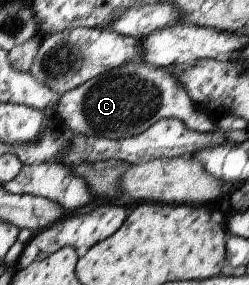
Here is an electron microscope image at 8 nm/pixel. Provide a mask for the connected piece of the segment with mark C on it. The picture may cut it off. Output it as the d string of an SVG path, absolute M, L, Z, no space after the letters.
M129 61L64 93L57 105L57 116L57 122L67 125L73 133L107 139L139 135L163 118L181 119L199 133L220 131L213 120L199 113L185 87L169 69L137 61Z

